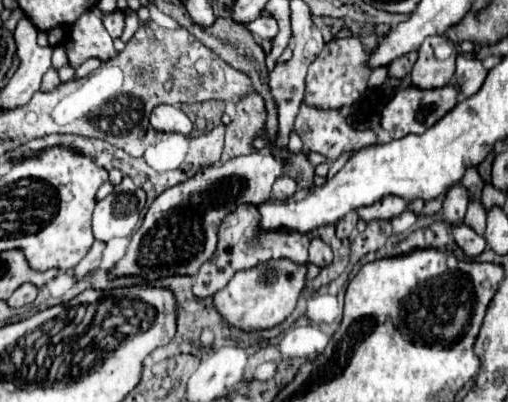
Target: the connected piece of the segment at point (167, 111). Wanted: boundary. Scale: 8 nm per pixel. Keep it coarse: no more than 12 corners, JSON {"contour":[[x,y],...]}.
{"contour":[[154,107],[150,125],[164,133],[190,135],[192,121],[178,107]]}

